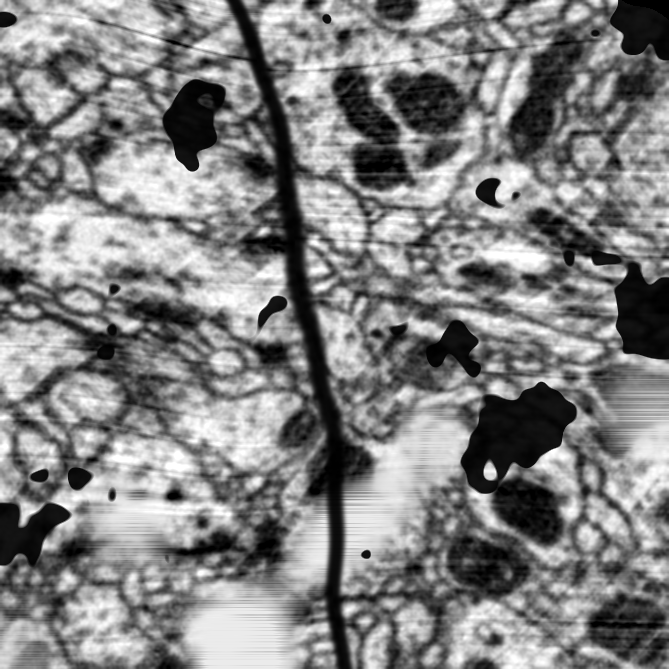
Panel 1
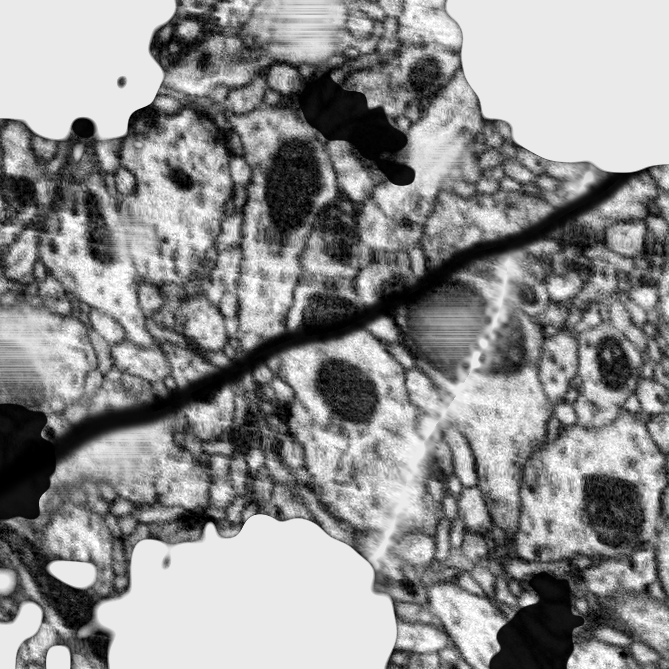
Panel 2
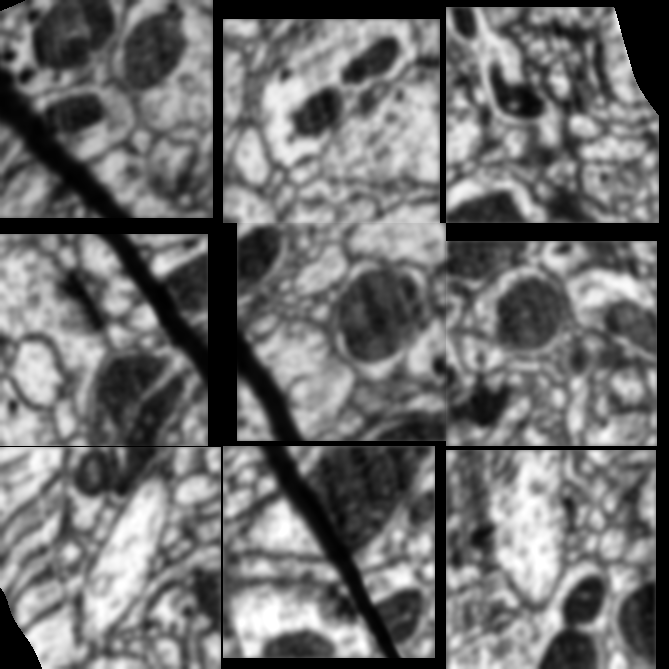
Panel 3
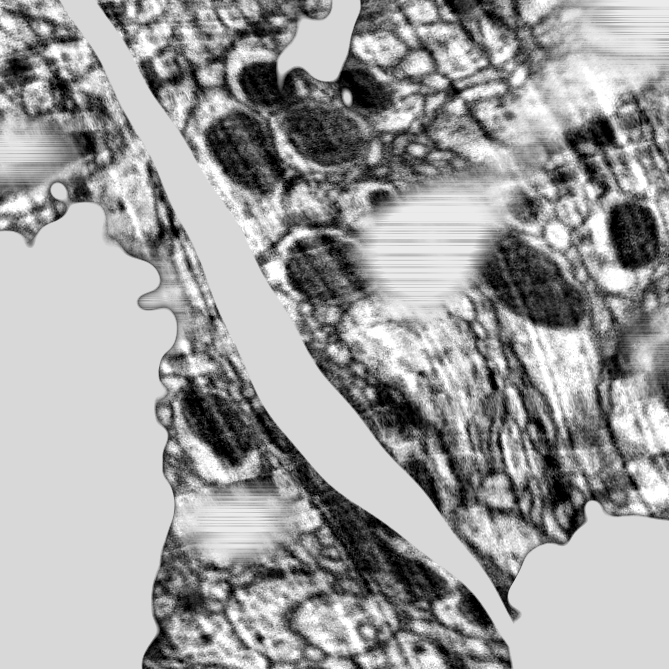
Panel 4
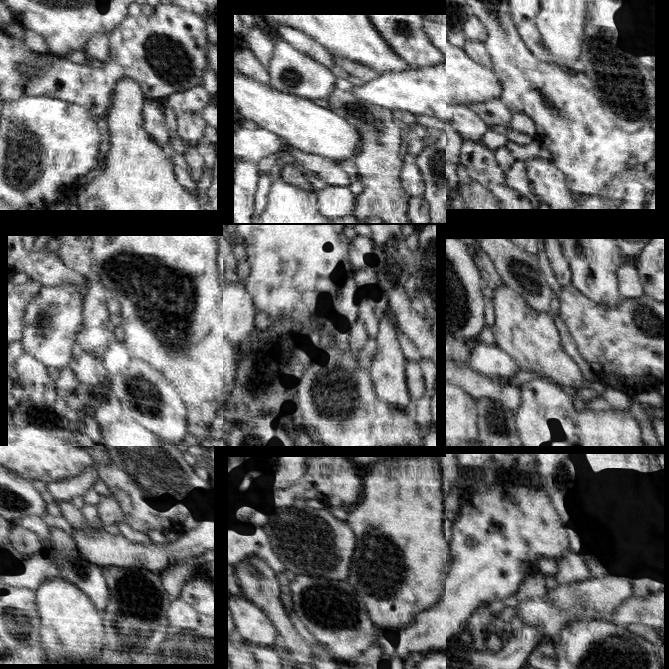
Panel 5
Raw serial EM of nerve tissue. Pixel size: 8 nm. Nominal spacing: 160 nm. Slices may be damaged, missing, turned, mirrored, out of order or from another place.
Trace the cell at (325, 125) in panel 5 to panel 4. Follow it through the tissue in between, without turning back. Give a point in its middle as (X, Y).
(515, 546)

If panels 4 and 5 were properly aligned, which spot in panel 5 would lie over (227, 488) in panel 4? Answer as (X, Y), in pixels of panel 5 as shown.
(456, 200)

